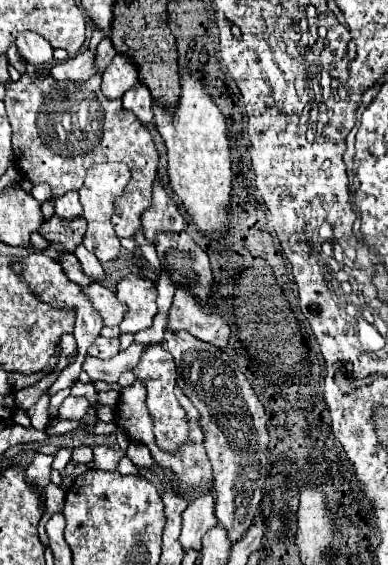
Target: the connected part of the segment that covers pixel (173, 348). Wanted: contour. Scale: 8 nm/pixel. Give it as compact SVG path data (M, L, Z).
M166 331L160 345L172 353L176 369L178 369L178 387L184 391L184 395L192 401L192 405L200 413L200 425L204 429L204 447L208 453L208 459L214 469L214 495L216 495L216 517L228 531L228 537L232 543L240 541L248 529L254 525L254 517L260 511L262 501L262 485L268 473L264 473L264 467L268 467L268 431L266 431L266 413L262 403L258 401L252 385L244 377L244 373L234 365L234 361L218 347L210 343L202 343L196 337L186 337L186 333L178 331Z

